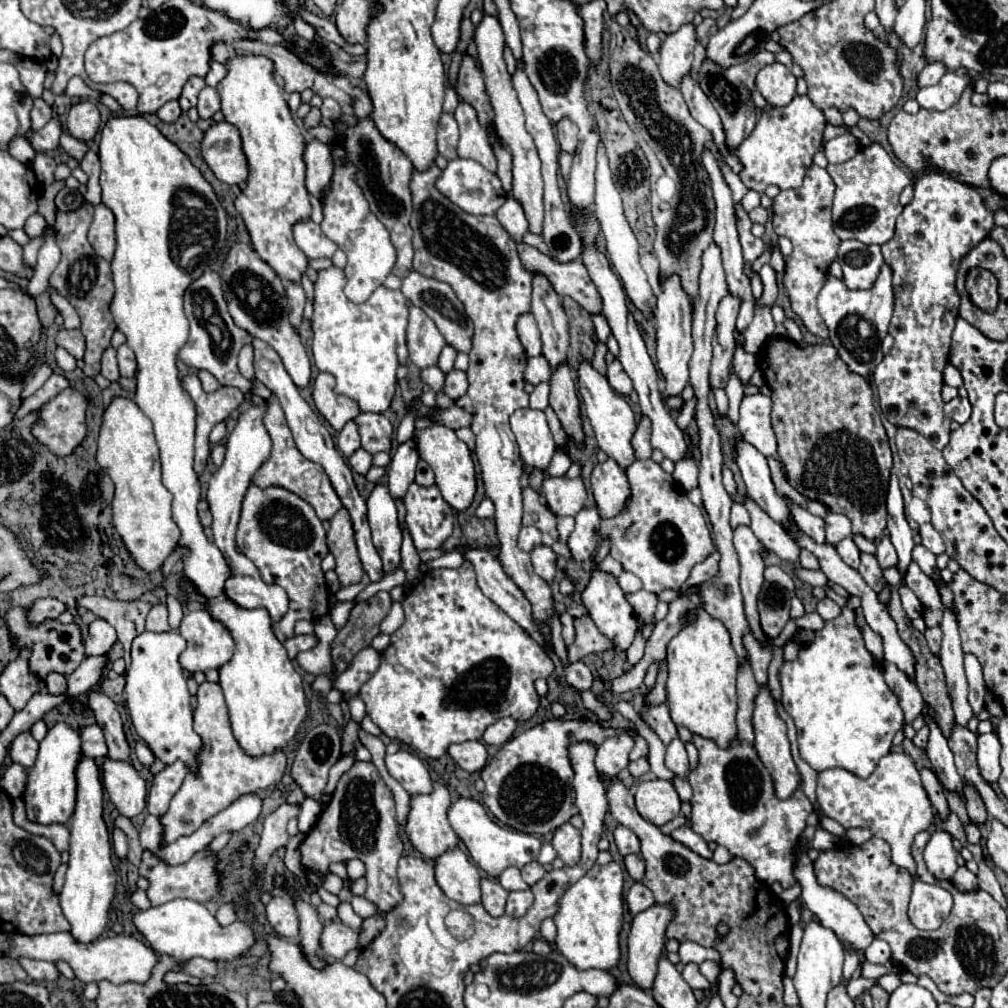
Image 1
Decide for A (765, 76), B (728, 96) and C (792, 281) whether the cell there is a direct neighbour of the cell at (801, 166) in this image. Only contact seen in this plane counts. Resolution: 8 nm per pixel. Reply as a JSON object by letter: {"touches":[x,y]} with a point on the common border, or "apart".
{"A":{"touches":[784,104]},"B":{"touches":[741,142]},"C":{"touches":[801,183]}}

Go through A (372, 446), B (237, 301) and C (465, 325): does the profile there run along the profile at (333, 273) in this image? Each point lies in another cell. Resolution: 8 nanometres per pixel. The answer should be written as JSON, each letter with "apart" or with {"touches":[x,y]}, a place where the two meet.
{"A":{"touches":[372,412]},"B":{"touches":[309,354]},"C":{"touches":[403,294]}}

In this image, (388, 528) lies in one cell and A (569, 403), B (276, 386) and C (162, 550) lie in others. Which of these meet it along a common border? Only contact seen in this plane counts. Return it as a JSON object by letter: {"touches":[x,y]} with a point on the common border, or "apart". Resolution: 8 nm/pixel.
{"A":"apart","B":{"touches":[372,540]},"C":"apart"}

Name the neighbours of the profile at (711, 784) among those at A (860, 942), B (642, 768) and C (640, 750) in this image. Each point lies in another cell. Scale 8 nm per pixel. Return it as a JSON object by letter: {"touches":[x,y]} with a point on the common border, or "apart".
{"A":{"touches":[793,867]},"B":"apart","C":"apart"}

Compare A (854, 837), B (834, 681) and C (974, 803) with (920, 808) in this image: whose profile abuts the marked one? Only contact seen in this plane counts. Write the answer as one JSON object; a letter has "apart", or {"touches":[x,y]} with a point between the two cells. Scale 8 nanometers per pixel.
{"A":{"touches":[863,828]},"B":{"touches":[853,772]},"C":"apart"}

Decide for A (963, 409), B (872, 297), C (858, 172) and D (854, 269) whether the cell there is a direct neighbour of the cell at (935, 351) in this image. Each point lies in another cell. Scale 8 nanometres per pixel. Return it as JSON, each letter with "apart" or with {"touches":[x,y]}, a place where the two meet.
{"A":{"touches":[945,413]},"B":{"touches":[893,295]},"C":{"touches":[900,212]},"D":{"touches":[882,254]}}

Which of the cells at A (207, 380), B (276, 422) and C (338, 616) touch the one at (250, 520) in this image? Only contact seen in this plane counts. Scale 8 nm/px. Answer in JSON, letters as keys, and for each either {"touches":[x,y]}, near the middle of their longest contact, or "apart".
{"A":"apart","B":{"touches":[295,494]},"C":{"touches":[328,605]}}

